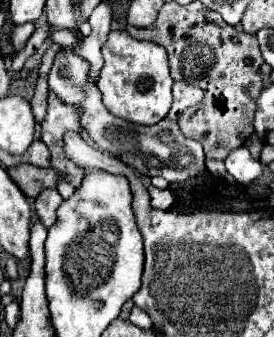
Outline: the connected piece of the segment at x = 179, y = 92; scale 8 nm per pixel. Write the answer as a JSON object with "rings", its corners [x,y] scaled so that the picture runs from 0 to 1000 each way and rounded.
{"rings":[[[646,240],[646,246],[631,252],[631,312],[624,312],[624,323],[617,323],[617,347],[653,353],[661,335],[668,335],[682,318],[712,312],[712,306],[734,300],[734,294],[741,294],[741,270],[726,270],[726,258],[690,252],[690,246],[675,246],[675,240]]]}

